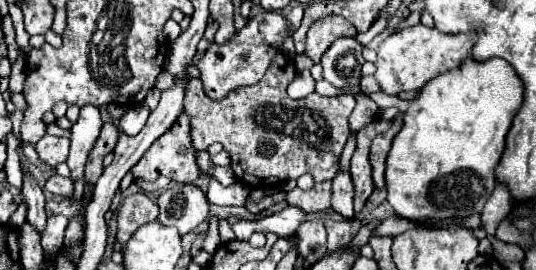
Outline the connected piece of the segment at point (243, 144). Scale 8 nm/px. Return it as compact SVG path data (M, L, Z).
M287 53L275 55L271 67L263 75L259 83L253 87L239 87L229 91L221 101L213 101L205 95L201 79L191 79L185 93L185 113L191 119L191 141L195 149L207 149L211 143L219 141L223 149L231 155L231 169L239 183L249 187L273 187L275 183L283 183L287 179L297 179L303 173L309 173L315 183L333 179L339 171L339 157L349 137L349 115L355 107L355 97L341 95L341 97L323 97L319 93L309 93L307 97L293 101L287 95L289 81L295 79L295 65Z

